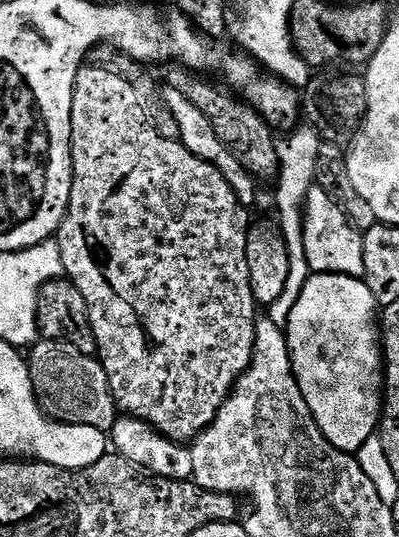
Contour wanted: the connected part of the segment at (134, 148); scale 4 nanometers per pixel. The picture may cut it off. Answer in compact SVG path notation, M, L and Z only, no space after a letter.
M88 64L81 69L80 75L76 78L74 100L72 101L72 195L70 196L68 213L65 214L58 231L60 251L64 257L64 272L67 281L73 282L78 288L78 292L82 292L82 300L86 300L86 308L88 309L90 324L92 325L94 340L96 341L96 354L104 366L106 376L110 380L110 392L116 401L117 411L123 412L125 415L133 418L140 418L146 424L155 426L158 433L166 435L171 442L188 444L196 439L211 424L214 416L222 408L222 404L228 398L228 395L231 394L233 386L246 373L248 365L252 363L252 349L256 343L258 307L252 295L252 289L250 288L250 268L246 264L246 240L248 239L248 227L250 225L250 217L248 218L249 211L238 200L234 188L230 188L230 184L226 184L226 180L222 176L222 172L218 172L218 168L214 168L210 163L203 162L198 156L191 154L180 141L171 142L162 136L158 136L158 132L148 118L148 111L140 97L139 91L128 84L123 73L118 72L118 74L115 74L112 70L115 69L105 68L100 64Z

